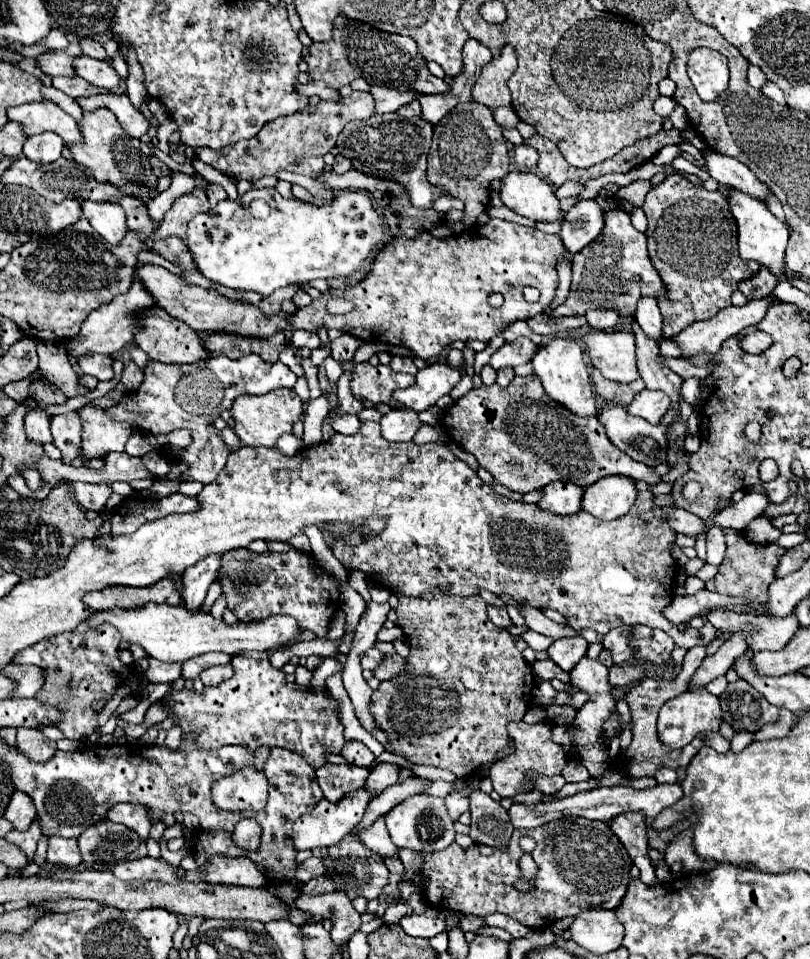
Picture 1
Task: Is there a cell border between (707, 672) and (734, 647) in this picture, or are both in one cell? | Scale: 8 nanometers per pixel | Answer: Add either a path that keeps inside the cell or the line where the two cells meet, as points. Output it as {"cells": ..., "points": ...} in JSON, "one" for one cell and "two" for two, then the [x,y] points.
{"cells":"one","points":[[721,661]]}

